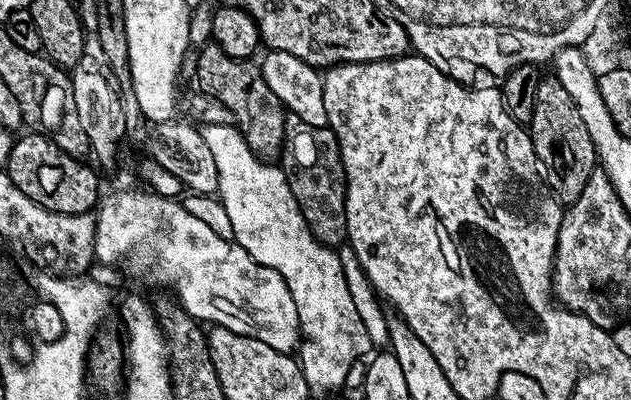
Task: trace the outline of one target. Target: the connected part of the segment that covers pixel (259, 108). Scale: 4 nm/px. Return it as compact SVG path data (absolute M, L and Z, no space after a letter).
M211 42L205 44L195 55L195 87L206 94L214 94L214 98L218 98L218 102L223 102L230 114L234 114L234 127L242 134L252 152L261 158L279 157L284 145L286 109L278 94L274 94L274 90L266 86L266 78L260 72L259 63L251 59L230 58L226 50Z

